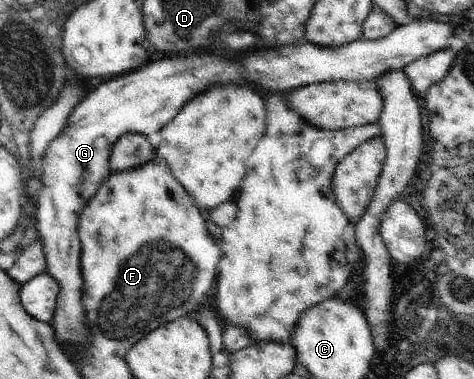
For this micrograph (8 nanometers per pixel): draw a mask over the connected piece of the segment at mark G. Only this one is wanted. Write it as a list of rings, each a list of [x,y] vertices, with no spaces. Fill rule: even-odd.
[[[419,18],[418,20],[409,21],[407,24],[402,26],[397,26],[388,36],[384,38],[379,38],[378,40],[368,40],[368,39],[358,39],[354,40],[350,44],[346,44],[346,46],[340,46],[340,48],[322,48],[322,46],[316,46],[315,44],[310,44],[310,42],[306,42],[306,44],[302,44],[302,46],[290,46],[290,48],[276,48],[276,50],[270,50],[270,52],[266,52],[266,50],[260,50],[260,52],[256,52],[256,54],[250,54],[250,56],[244,56],[242,60],[222,60],[220,56],[188,56],[188,58],[154,58],[156,62],[152,62],[152,58],[150,60],[146,60],[146,66],[144,68],[140,68],[140,70],[134,70],[134,72],[130,72],[130,74],[126,74],[126,76],[120,76],[120,78],[114,78],[114,80],[110,80],[110,82],[104,82],[104,84],[100,84],[98,88],[94,88],[72,112],[70,112],[70,116],[68,116],[68,122],[66,122],[66,126],[62,128],[62,132],[50,142],[50,148],[46,148],[46,154],[44,154],[44,160],[42,160],[42,168],[44,168],[44,172],[42,172],[42,188],[40,189],[40,196],[36,197],[36,209],[34,210],[34,226],[38,229],[40,242],[43,242],[44,245],[44,256],[46,259],[46,274],[50,274],[52,278],[55,278],[60,284],[60,292],[58,295],[58,306],[56,306],[56,316],[54,316],[54,328],[56,328],[56,338],[60,340],[60,342],[66,342],[66,340],[70,340],[72,344],[74,342],[78,342],[78,340],[86,340],[86,324],[84,324],[84,316],[82,316],[82,304],[80,304],[80,296],[82,296],[82,286],[84,286],[84,280],[82,278],[82,268],[80,266],[81,263],[81,240],[78,234],[78,222],[80,220],[81,212],[84,210],[84,206],[92,200],[92,196],[96,194],[96,190],[98,190],[98,186],[110,176],[110,152],[112,152],[112,146],[122,138],[122,136],[126,134],[134,134],[134,132],[138,132],[138,134],[146,135],[147,137],[155,138],[158,135],[159,130],[164,128],[164,124],[168,124],[170,120],[180,112],[180,108],[186,104],[186,100],[190,100],[190,96],[196,96],[198,92],[202,92],[202,88],[210,88],[210,84],[226,84],[226,82],[234,82],[234,84],[244,84],[244,82],[248,82],[248,84],[258,84],[258,86],[262,86],[264,90],[272,90],[272,92],[290,92],[290,90],[296,90],[296,86],[308,86],[316,83],[325,83],[325,82],[340,82],[340,81],[354,81],[354,82],[368,82],[374,81],[376,78],[382,76],[382,74],[386,74],[386,72],[390,72],[390,70],[403,70],[405,66],[408,66],[410,63],[418,60],[419,58],[430,56],[435,52],[440,52],[440,50],[446,50],[450,46],[450,38],[454,37],[452,34],[452,26],[448,23],[440,22],[436,19],[423,20]]]

